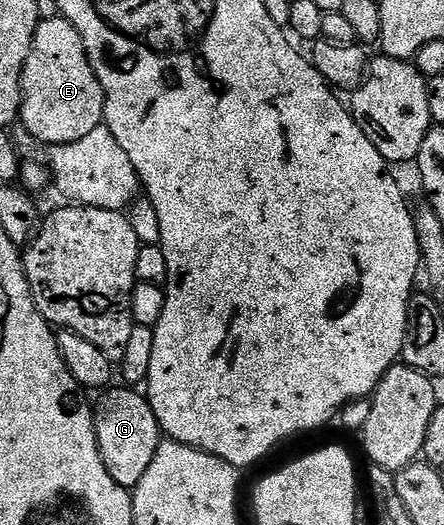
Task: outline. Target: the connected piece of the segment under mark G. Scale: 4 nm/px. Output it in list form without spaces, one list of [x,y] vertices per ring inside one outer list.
[[[127,385],[112,386],[98,396],[99,404],[94,404],[95,436],[105,469],[117,485],[133,489],[145,477],[145,469],[157,453],[161,442],[159,422],[153,413],[146,394],[137,392]]]

